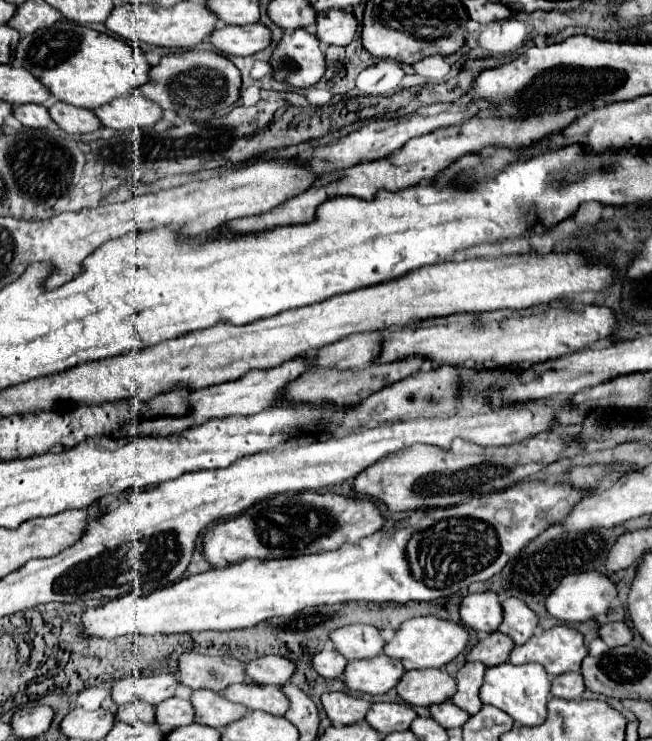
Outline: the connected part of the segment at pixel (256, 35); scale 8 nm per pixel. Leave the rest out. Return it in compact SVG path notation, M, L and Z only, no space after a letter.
M262 23L254 25L224 25L212 33L212 43L224 55L254 55L264 51L272 41L272 33Z

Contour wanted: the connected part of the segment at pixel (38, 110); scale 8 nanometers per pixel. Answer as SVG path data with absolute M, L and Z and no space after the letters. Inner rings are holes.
M18 105L14 107L14 117L30 129L46 129L52 117L44 105Z

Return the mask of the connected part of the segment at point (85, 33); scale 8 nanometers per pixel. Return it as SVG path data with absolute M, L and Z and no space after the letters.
M60 21L52 27L38 29L36 33L22 37L22 41L18 43L18 49L14 53L14 65L24 67L30 73L34 73L34 77L38 77L42 83L46 83L46 87L52 91L52 95L56 99L66 101L76 107L86 107L86 109L98 109L98 107L114 101L116 97L130 93L130 89L150 81L150 63L128 41L108 35L108 33L100 33L86 25L78 27L70 21Z

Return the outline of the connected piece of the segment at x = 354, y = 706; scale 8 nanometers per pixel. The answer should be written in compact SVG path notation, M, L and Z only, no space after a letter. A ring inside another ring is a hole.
M324 693L322 705L328 717L332 719L332 723L340 723L340 725L352 725L362 721L372 707L372 703L368 703L366 699L348 693Z

